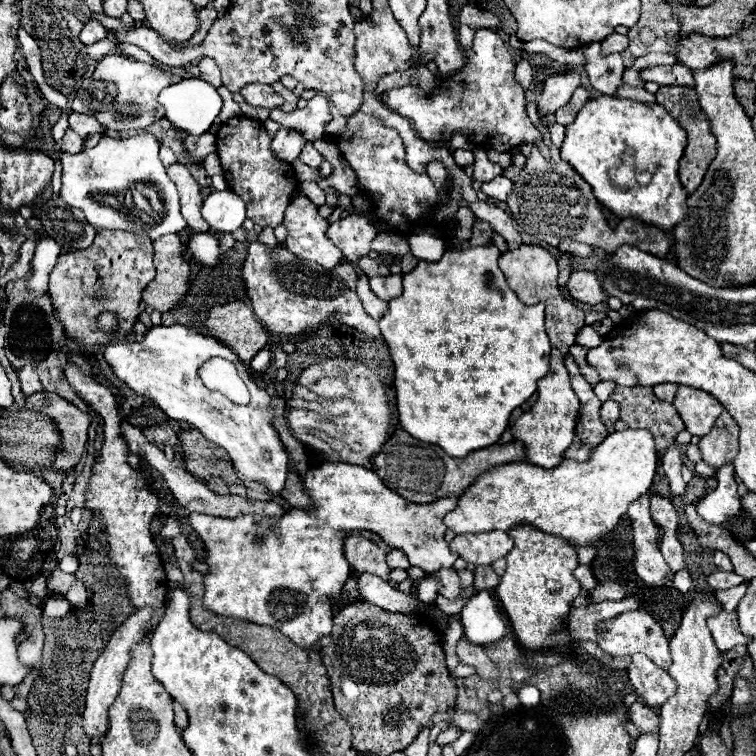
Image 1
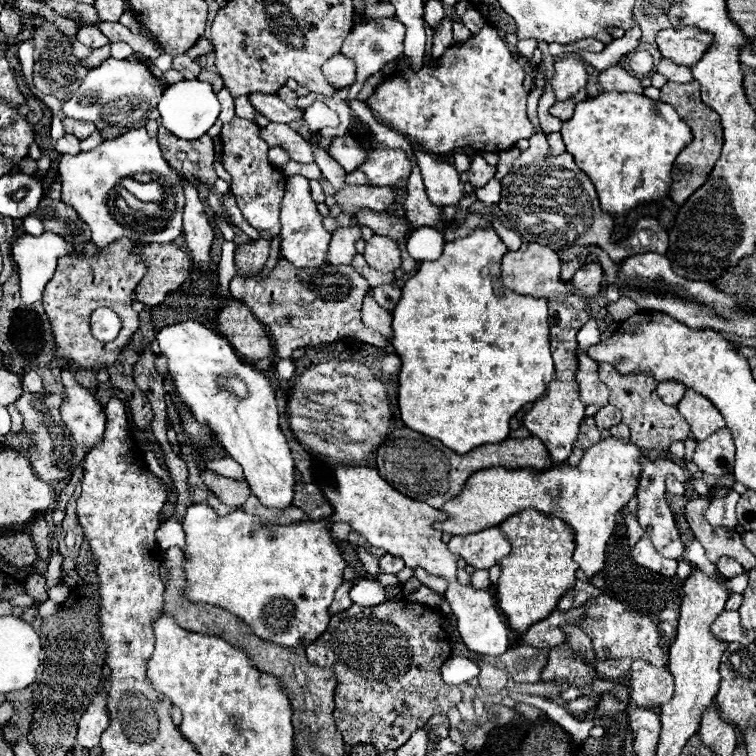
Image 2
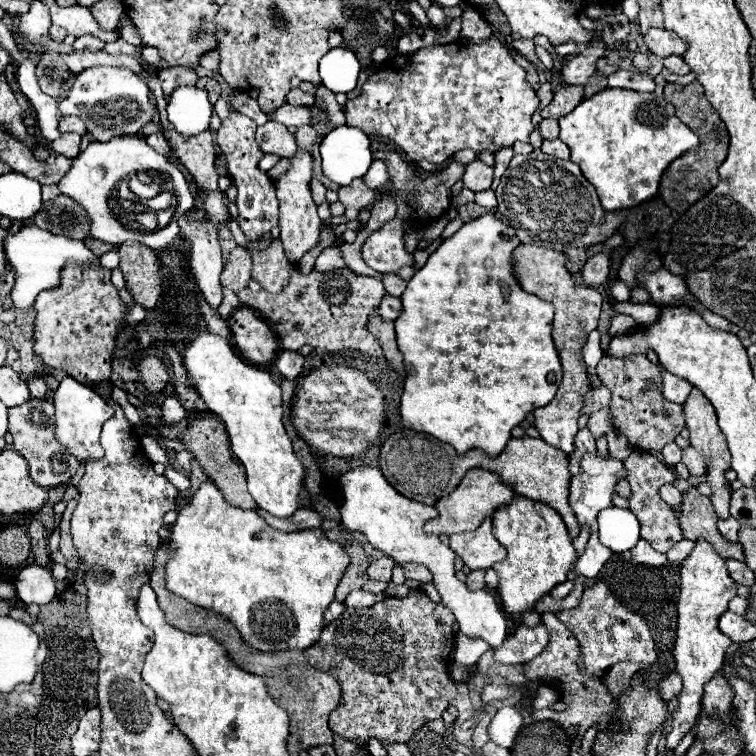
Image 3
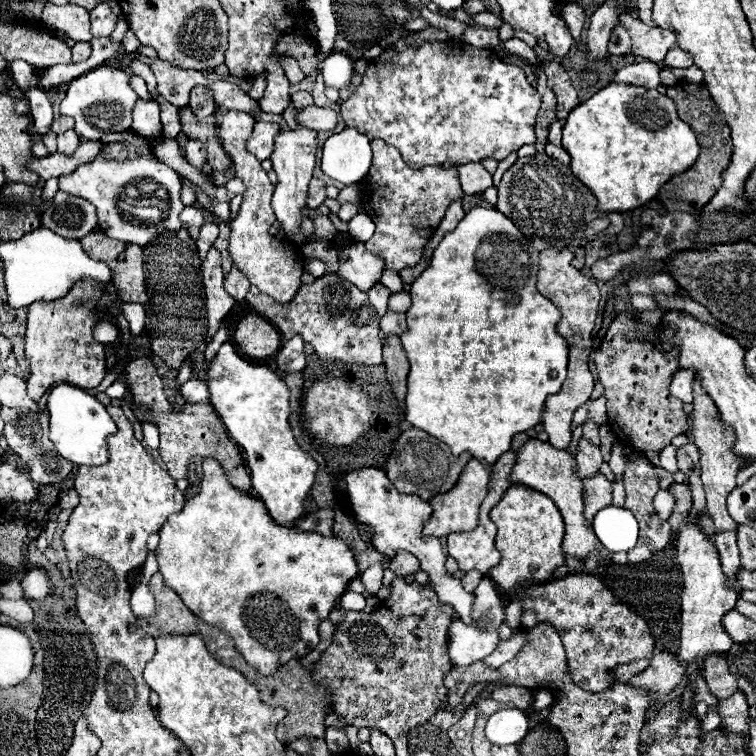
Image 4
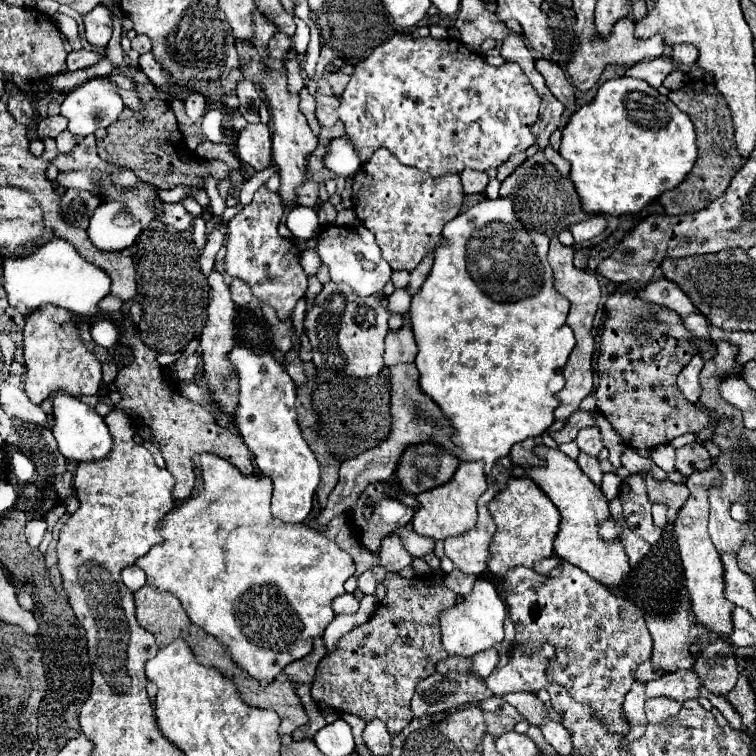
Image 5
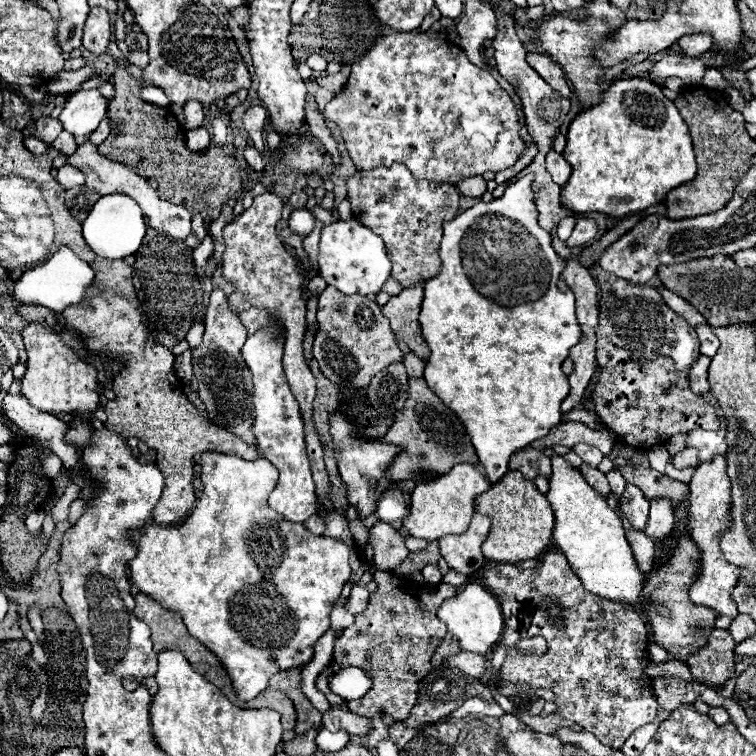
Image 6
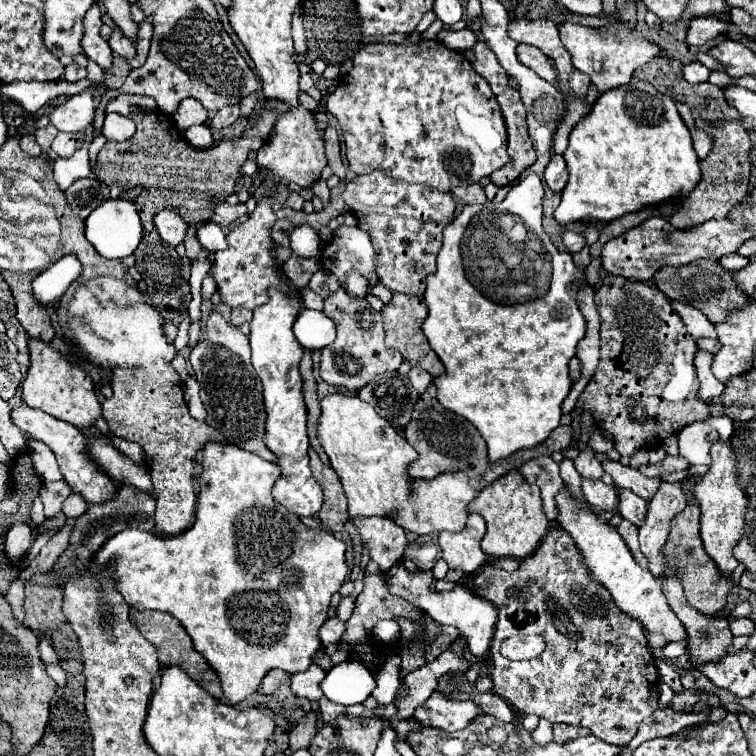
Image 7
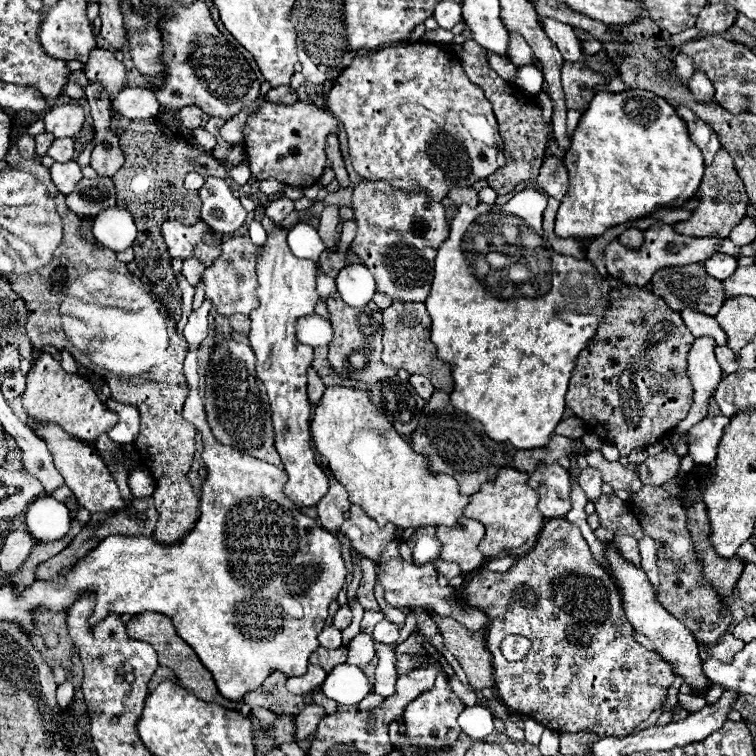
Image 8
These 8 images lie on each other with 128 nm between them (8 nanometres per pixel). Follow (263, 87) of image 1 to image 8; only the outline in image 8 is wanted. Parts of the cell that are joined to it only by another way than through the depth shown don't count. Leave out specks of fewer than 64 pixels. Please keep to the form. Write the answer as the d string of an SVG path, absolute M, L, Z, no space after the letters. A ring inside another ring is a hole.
M402 44L354 58L336 78L326 96L326 106L342 122L348 134L352 166L366 180L388 180L388 184L404 192L426 190L430 200L440 202L454 188L454 178L456 186L468 188L506 164L492 104L466 78L456 54L434 44Z

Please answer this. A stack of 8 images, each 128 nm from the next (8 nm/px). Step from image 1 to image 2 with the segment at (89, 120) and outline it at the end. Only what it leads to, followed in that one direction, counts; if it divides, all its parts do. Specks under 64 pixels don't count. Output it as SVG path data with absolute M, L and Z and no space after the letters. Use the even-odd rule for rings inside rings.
M64 118L64 130L68 134L74 134L78 140L88 138L92 132L96 132L96 126L84 120L72 120L72 118Z

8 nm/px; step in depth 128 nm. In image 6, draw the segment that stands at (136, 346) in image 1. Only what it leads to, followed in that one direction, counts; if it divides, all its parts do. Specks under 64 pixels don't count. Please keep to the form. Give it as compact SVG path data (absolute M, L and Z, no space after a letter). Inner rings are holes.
M270 314L268 324L258 332L250 334L242 354L248 368L254 374L254 436L258 438L258 448L264 458L268 458L278 470L280 480L270 494L270 508L284 514L290 522L306 522L316 514L316 494L314 480L310 472L310 462L304 444L304 422L296 398L290 392L288 380L282 370L282 350L284 350L284 326L280 316Z

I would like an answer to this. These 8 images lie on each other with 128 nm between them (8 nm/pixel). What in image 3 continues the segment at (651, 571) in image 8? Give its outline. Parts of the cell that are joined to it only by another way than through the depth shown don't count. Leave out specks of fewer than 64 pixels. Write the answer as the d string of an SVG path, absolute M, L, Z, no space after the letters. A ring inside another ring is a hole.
M664 484L664 486L660 488L660 498L662 498L672 510L676 510L676 508L682 504L682 492L680 492L678 488L674 488L672 484Z

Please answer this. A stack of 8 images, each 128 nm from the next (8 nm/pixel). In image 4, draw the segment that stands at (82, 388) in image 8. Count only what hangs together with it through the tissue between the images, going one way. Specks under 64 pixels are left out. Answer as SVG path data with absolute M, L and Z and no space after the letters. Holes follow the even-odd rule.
M96 282L76 284L68 296L52 302L34 302L28 306L28 326L26 326L26 358L30 364L30 376L26 380L28 396L40 400L52 384L64 382L84 390L96 388L106 376L104 368L104 346L94 342L92 326L100 320L98 304L102 292ZM76 300L82 300L78 306ZM72 330L72 336L68 334ZM90 344L90 346L86 346Z

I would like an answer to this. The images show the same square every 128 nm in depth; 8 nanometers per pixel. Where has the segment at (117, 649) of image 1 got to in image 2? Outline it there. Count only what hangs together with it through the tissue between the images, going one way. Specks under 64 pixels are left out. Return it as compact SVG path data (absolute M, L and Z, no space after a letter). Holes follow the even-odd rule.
M104 680L98 686L98 694L92 698L90 706L86 708L84 716L80 718L78 724L78 746L92 750L94 746L100 744L100 734L108 728L110 718L108 718L108 710L106 710L106 692L104 692Z

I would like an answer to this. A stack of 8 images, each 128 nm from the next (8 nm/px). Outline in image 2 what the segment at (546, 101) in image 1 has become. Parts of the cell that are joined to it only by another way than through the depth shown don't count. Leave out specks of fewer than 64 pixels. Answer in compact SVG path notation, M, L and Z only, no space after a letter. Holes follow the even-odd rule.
M568 56L560 62L556 62L554 68L556 68L556 74L552 78L552 88L556 92L556 100L560 100L560 102L570 98L572 94L576 94L588 82L586 64L582 58Z

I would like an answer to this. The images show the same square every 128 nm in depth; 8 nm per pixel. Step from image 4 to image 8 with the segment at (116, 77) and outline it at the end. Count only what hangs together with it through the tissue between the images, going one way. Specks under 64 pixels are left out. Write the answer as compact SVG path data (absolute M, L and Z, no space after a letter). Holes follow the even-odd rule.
M66 104L52 108L44 118L46 132L52 134L54 138L66 138L66 136L76 136L82 130L84 124L84 110L78 104Z

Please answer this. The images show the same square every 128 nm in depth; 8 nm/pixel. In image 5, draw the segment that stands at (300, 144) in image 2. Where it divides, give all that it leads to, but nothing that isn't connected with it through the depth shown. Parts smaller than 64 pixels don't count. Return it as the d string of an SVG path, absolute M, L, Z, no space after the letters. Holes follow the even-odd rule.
M246 124L238 134L236 150L242 162L250 164L256 172L262 172L270 166L270 128L268 124Z

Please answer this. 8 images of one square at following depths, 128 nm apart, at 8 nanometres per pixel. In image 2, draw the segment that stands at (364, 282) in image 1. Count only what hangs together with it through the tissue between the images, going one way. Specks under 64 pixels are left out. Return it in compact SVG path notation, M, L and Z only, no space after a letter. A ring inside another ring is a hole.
M366 296L366 298L364 298L362 320L364 320L364 324L366 324L368 328L380 332L380 334L384 336L388 348L392 348L392 342L390 342L390 338L392 338L392 328L390 328L390 326L392 326L392 314L390 314L388 310L380 308L380 306L374 302L372 296Z

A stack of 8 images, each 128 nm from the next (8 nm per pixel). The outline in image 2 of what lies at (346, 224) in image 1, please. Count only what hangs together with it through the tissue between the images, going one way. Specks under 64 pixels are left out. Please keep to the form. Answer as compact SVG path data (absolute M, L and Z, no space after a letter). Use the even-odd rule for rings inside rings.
M344 226L334 232L330 240L330 250L328 250L328 264L340 266L340 264L350 264L356 248L354 242L360 238L360 226Z

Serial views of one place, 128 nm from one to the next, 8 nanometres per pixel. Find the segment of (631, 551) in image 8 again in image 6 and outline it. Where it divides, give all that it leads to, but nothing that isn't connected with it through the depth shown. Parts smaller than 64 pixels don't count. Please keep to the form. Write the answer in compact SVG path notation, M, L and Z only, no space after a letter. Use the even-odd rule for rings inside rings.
M622 518L622 524L624 524L624 530L626 530L626 538L632 546L632 552L634 552L634 558L638 562L638 568L642 572L650 572L652 570L652 560L654 560L654 542L640 530L634 530L630 528L628 520Z

